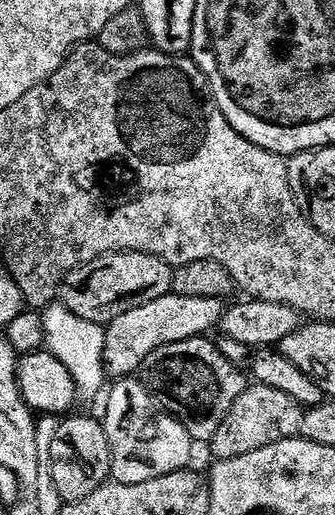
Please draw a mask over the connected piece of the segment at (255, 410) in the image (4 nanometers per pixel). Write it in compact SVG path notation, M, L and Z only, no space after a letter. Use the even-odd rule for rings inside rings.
M260 384L250 385L235 402L235 408L231 408L227 420L223 420L219 432L213 437L211 449L214 459L247 456L249 452L267 448L267 444L298 437L304 420L305 410L301 403L287 396L287 392Z

